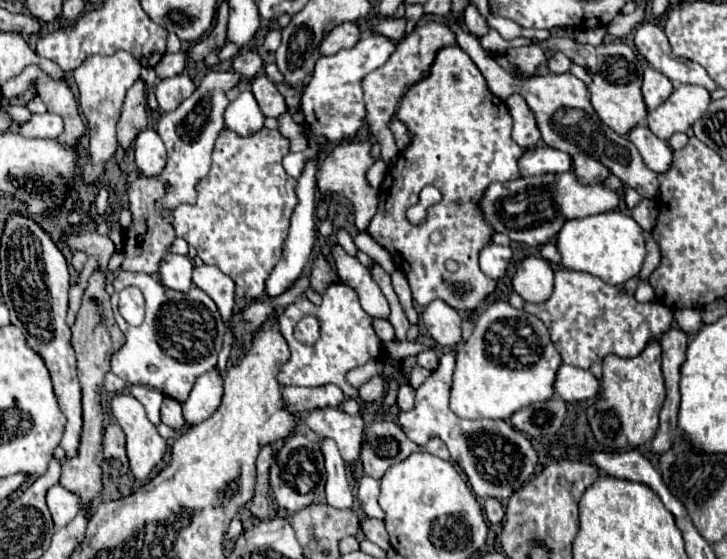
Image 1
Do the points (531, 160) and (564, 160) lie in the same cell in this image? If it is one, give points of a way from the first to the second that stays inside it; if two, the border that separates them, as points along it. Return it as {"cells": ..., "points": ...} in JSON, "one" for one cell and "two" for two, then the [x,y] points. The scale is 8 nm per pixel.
{"cells":"one","points":[[545,155]]}

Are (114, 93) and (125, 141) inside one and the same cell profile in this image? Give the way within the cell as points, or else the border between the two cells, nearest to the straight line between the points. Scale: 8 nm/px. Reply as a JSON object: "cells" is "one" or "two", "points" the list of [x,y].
{"cells":"two","points":[[120,145],[117,139],[116,125],[118,124],[120,118],[121,109],[127,90],[140,77]]}

